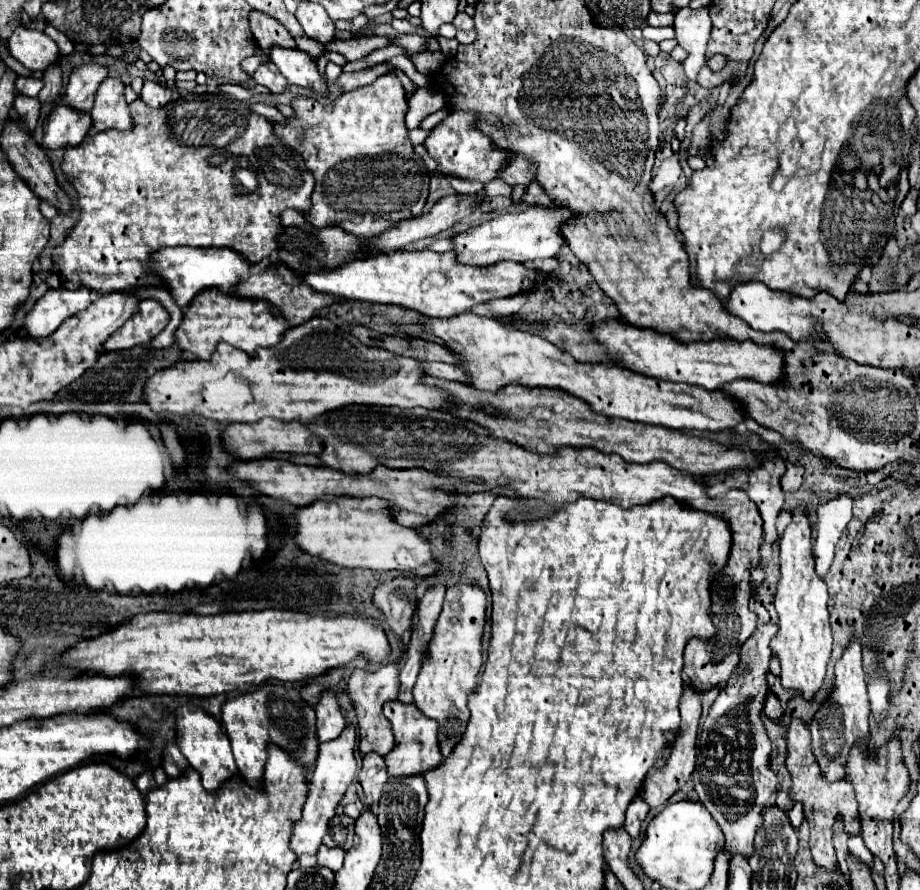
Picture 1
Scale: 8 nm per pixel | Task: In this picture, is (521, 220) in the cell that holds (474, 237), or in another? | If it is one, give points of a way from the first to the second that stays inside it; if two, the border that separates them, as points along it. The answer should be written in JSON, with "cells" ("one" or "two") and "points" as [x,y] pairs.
{"cells":"one","points":[[497,243]]}

